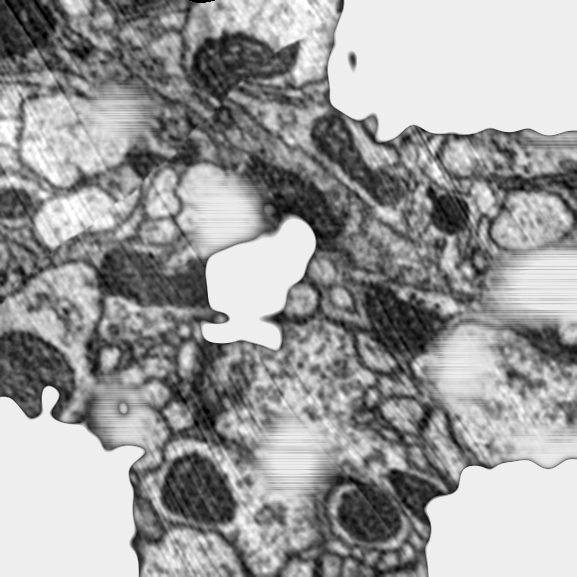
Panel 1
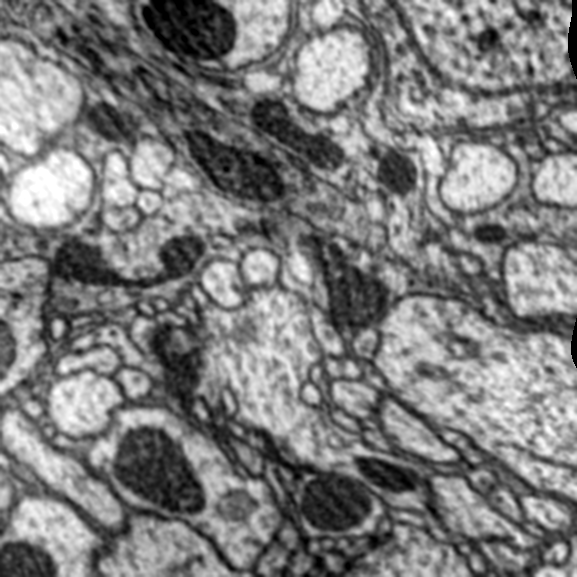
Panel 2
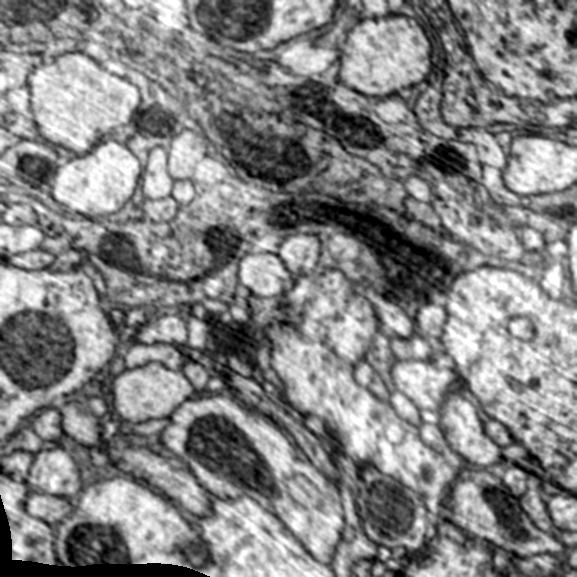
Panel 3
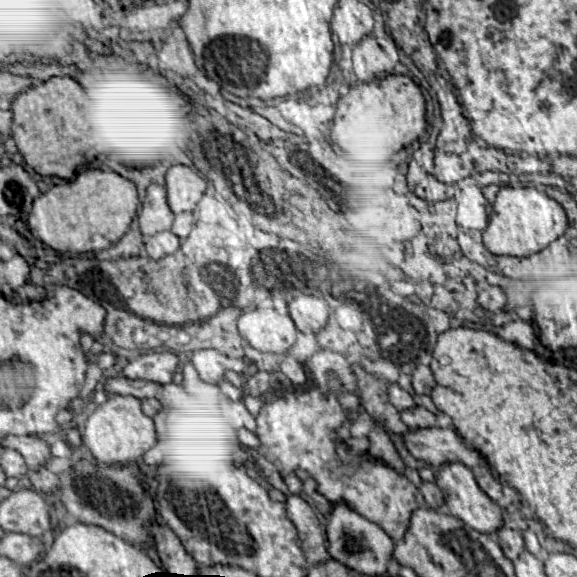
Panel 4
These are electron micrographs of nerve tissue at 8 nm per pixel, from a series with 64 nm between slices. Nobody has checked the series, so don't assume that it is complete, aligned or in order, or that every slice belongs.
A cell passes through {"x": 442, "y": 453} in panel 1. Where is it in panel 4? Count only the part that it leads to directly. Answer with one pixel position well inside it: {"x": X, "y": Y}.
{"x": 463, "y": 496}

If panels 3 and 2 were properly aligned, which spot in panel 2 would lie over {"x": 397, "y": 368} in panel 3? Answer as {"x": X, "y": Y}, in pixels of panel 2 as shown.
{"x": 338, "y": 390}

